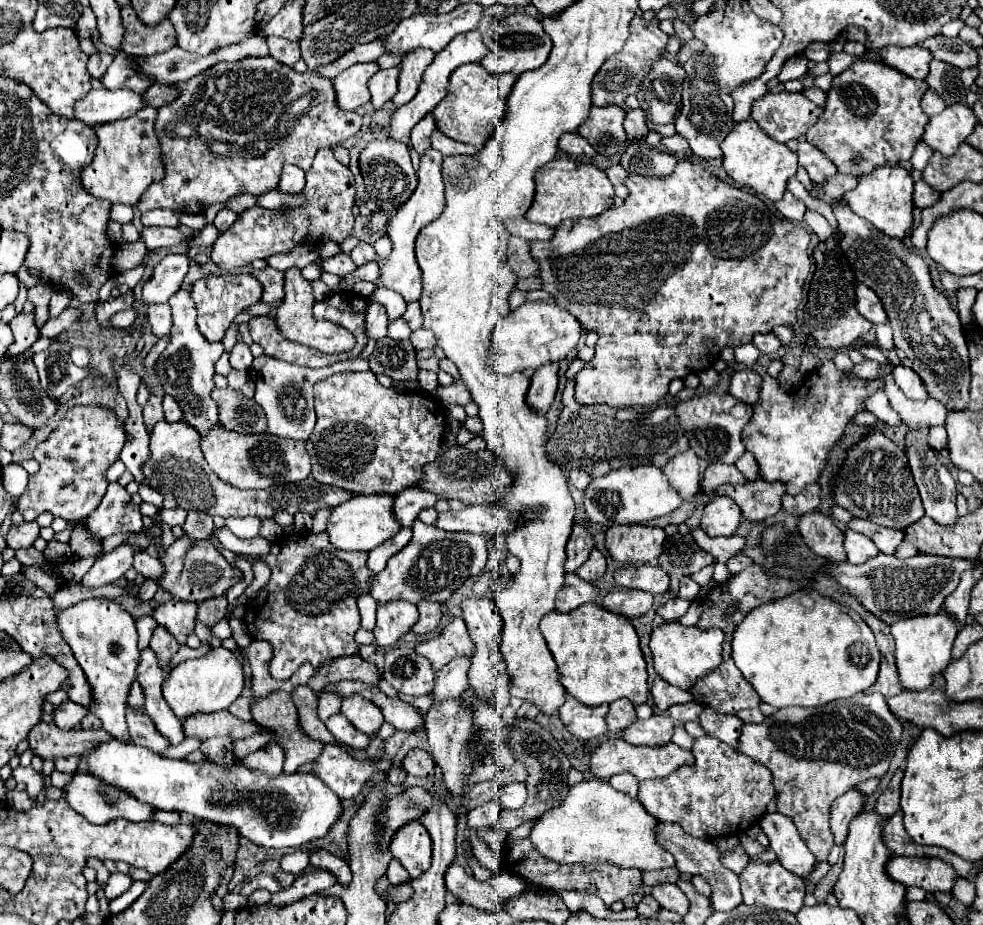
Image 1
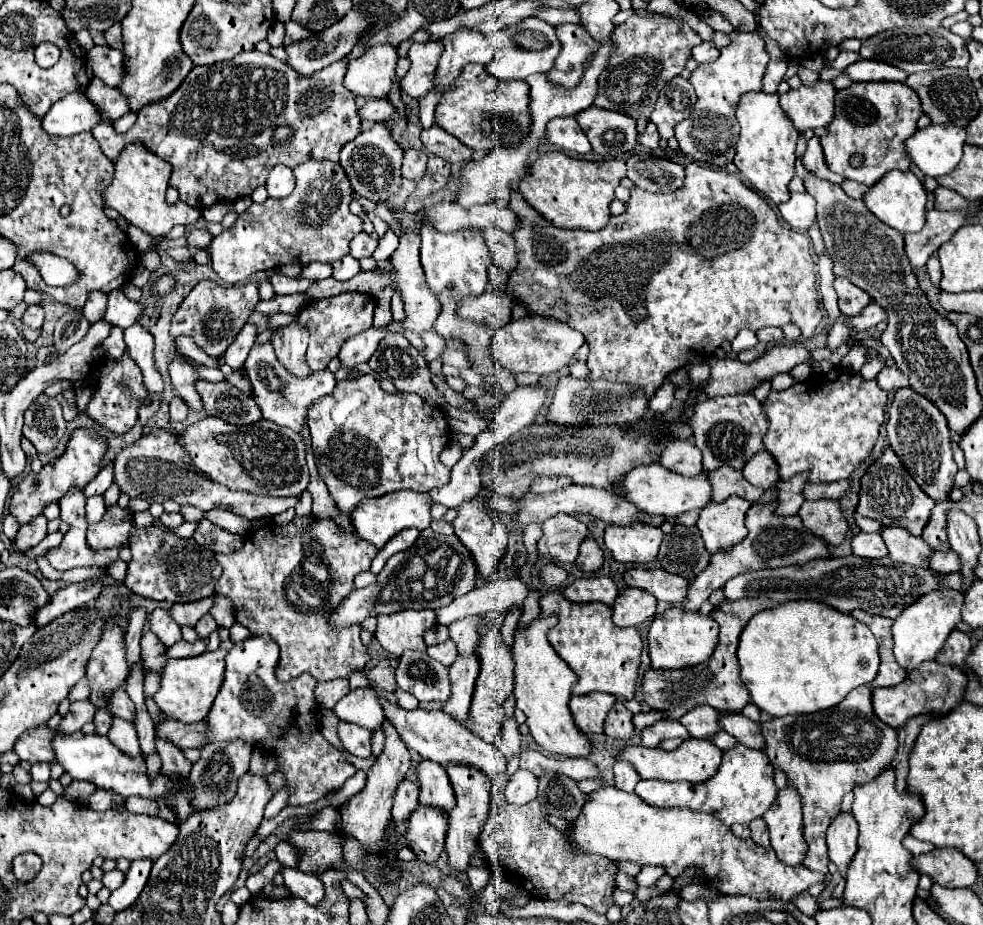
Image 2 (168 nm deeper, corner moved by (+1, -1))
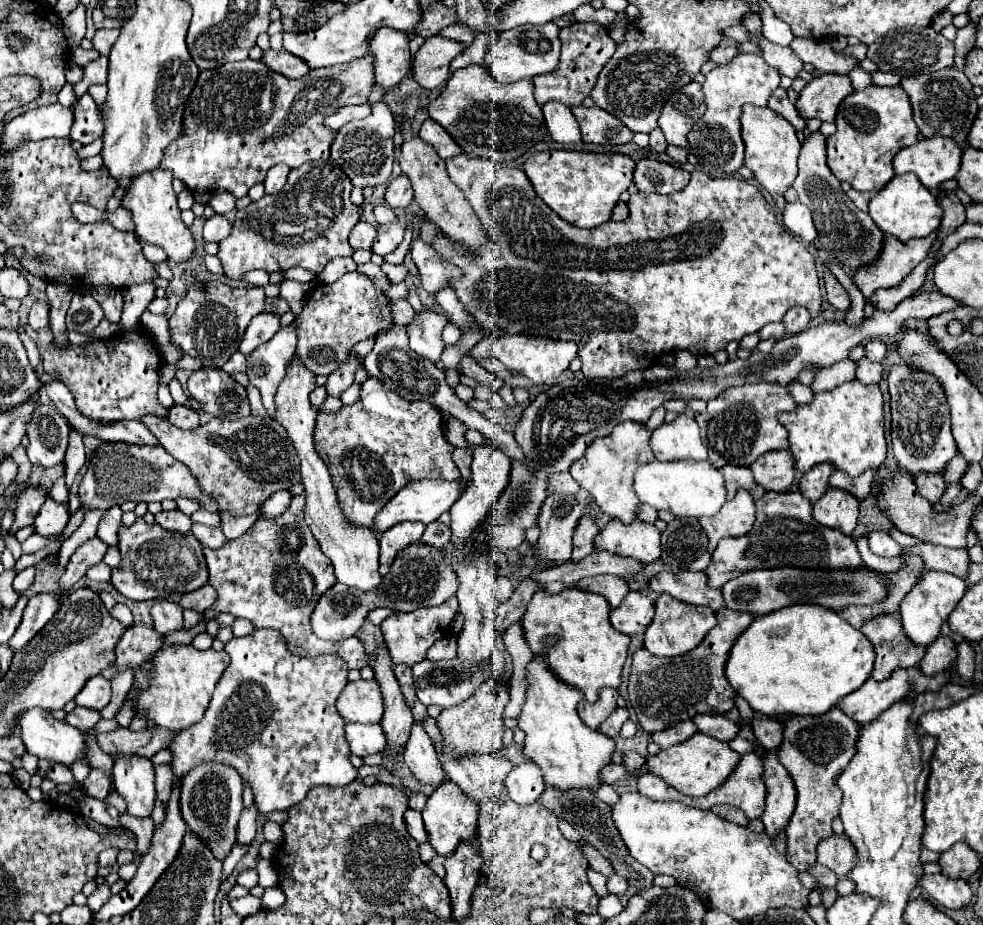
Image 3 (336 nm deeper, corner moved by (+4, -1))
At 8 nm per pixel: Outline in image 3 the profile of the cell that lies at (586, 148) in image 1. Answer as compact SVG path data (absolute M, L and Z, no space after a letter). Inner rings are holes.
M550 100L542 106L548 132L558 144L580 144L580 128L570 108L558 100Z

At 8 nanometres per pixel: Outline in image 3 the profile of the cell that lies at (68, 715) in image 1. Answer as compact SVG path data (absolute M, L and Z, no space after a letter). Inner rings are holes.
M76 706L76 708L66 716L66 722L72 724L72 726L76 726L76 728L82 730L82 732L90 732L90 730L96 726L98 720L100 720L100 712L98 712L98 710L80 708L80 706Z

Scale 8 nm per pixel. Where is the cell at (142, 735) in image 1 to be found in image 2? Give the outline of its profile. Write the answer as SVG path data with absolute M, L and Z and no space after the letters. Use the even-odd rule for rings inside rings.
M119 690L115 692L115 696L111 696L111 712L127 722L135 720L135 704L129 700L125 690Z

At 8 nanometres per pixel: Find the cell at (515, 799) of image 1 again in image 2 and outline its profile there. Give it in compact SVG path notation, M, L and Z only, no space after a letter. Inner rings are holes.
M517 770L513 774L513 778L507 784L507 802L509 804L527 804L531 800L535 800L537 796L537 776L529 770Z

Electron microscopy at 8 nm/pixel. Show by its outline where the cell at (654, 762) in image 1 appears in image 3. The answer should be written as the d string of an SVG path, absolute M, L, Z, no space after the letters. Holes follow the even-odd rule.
M702 732L692 736L692 740L686 740L686 744L670 746L666 750L660 750L660 754L646 758L646 764L652 774L664 778L668 784L672 784L676 790L688 796L706 796L718 786L722 786L730 778L738 762L738 752L734 752L728 744L712 740L712 736L706 736Z

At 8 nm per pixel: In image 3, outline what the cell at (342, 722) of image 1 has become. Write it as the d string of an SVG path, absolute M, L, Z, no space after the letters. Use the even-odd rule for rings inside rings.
M346 724L346 736L350 750L356 756L382 754L386 748L386 736L380 724Z

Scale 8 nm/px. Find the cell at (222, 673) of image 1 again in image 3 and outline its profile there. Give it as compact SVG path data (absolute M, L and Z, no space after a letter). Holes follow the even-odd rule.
M172 644L156 652L154 662L152 662L152 674L150 674L150 684L144 688L144 692L136 694L134 708L136 712L148 712L146 718L152 720L156 726L180 732L190 728L192 724L200 722L216 682L220 680L222 672L228 668L230 656L222 650L196 650L192 644Z

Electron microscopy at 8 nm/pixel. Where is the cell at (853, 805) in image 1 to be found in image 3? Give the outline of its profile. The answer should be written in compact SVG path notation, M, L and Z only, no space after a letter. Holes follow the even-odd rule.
M830 836L818 844L818 864L828 866L838 880L846 878L856 864L856 850L848 836Z

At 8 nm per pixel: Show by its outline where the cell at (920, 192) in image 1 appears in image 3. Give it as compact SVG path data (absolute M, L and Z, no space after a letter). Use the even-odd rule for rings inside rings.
M948 192L946 196L940 198L940 206L944 208L944 220L942 220L942 228L946 230L956 230L958 226L962 226L966 222L966 210L964 204L960 202L960 198L952 192Z

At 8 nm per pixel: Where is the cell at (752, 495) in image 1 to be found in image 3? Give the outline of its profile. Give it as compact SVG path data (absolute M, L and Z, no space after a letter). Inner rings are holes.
M818 464L814 466L810 472L806 472L800 480L800 492L804 492L804 496L808 496L812 502L820 500L826 490L830 488L828 486L828 480L830 480L830 474L834 472L836 468L832 464Z

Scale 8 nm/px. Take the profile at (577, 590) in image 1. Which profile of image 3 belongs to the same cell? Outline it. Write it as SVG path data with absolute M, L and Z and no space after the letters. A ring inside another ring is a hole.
M592 576L588 580L588 586L580 586L580 588L602 594L612 608L618 608L622 598L630 592L628 582L622 578L616 578L616 576Z

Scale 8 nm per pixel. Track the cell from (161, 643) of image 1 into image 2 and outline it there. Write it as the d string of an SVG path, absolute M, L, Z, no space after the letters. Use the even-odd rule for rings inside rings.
M157 608L149 618L149 626L157 640L165 646L173 646L181 640L181 628L167 616L167 610Z

